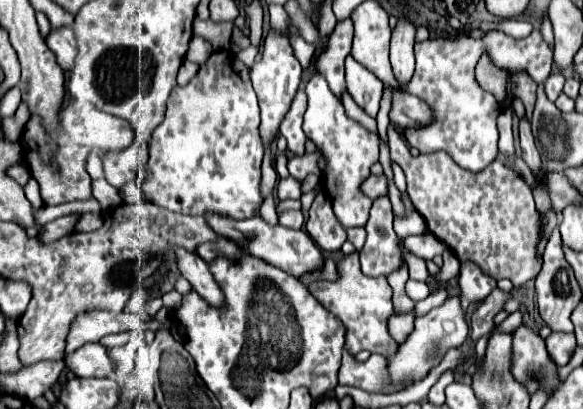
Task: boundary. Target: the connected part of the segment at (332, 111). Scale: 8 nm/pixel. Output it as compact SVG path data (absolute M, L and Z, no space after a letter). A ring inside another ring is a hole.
M317 73L311 77L311 81L307 83L307 97L309 105L305 111L303 131L327 157L323 187L325 193L331 197L333 211L345 229L365 225L369 221L369 209L373 201L359 193L359 185L363 179L369 177L369 167L379 161L379 135L365 129L361 123L345 113L341 99L329 89L323 75Z

